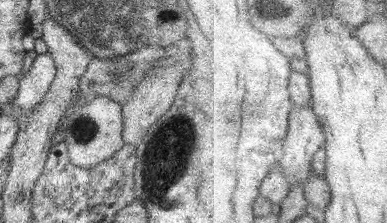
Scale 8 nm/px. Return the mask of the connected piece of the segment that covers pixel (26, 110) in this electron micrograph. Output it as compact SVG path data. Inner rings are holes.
M48 53L38 55L30 70L19 81L19 91L16 95L16 109L22 116L31 114L37 103L46 97L48 89L55 80L57 63Z

